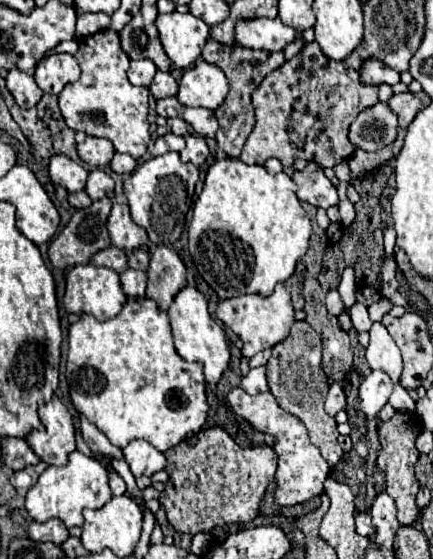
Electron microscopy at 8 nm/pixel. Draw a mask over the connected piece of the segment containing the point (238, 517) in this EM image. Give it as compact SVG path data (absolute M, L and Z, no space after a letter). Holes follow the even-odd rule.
M209 427L165 451L169 481L159 495L169 523L181 533L211 531L217 525L249 523L259 513L259 501L265 487L273 481L277 455L271 447L239 447L225 429ZM199 503L199 511L197 511Z

